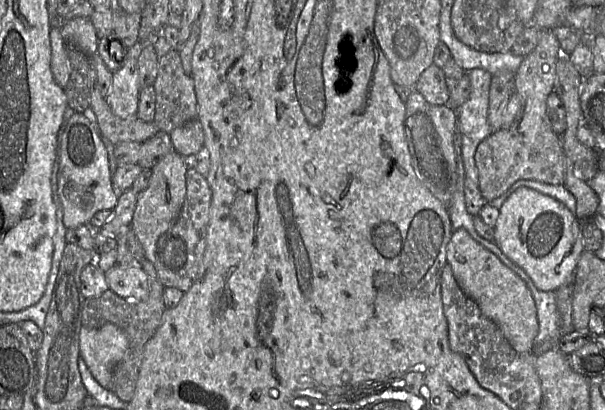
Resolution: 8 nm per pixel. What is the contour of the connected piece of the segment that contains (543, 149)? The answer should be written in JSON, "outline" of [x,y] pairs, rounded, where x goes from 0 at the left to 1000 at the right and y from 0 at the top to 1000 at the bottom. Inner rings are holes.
{"outline":[[[894,73],[886,117],[866,139],[851,180],[851,222],[861,241],[853,290],[841,312],[815,320],[790,354],[785,395],[792,459],[807,493],[831,476],[856,439],[932,451],[939,385],[902,280],[904,239],[917,220],[919,161],[929,134],[917,73]]]}

